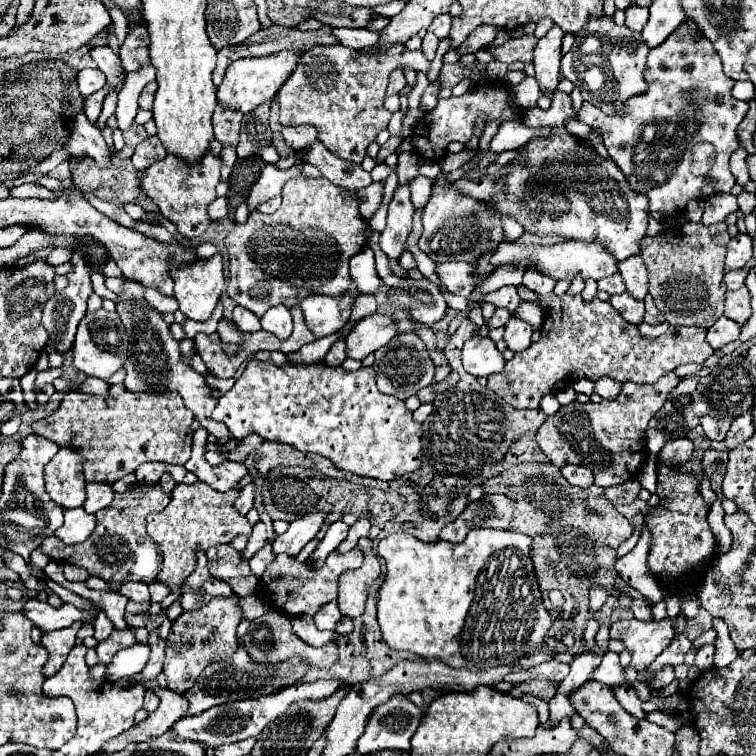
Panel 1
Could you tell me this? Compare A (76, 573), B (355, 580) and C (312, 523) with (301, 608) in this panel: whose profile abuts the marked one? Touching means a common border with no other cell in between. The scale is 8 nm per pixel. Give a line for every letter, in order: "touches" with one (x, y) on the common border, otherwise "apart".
A: apart
B: touches (348, 570)
C: touches (285, 554)

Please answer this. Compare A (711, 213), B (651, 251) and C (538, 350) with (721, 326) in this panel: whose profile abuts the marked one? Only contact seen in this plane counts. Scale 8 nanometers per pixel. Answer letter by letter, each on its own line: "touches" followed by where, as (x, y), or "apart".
A: apart
B: touches (715, 321)
C: touches (708, 342)

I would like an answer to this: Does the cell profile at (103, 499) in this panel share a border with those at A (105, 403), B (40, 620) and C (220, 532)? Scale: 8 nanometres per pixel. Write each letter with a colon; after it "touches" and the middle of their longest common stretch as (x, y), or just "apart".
A: touches (99, 482)
B: apart
C: apart

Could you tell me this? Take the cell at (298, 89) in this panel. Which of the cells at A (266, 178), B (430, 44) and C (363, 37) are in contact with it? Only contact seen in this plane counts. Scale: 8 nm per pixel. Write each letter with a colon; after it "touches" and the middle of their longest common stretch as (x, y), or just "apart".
A: apart
B: touches (423, 55)
C: touches (349, 47)

